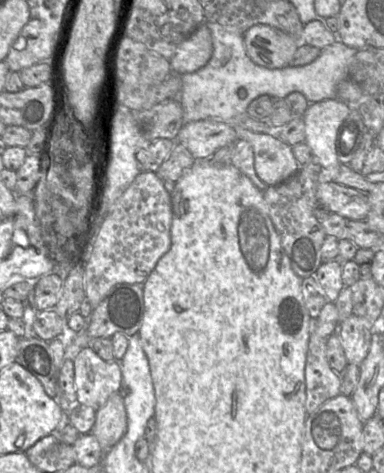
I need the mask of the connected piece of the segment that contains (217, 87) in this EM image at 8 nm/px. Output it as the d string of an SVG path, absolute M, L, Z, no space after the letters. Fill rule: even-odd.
M206 23L212 35L213 54L209 62L201 69L180 75L182 87L178 100L183 108L183 124L199 120L230 121L244 115L248 105L261 95L269 95L276 100L285 99L292 92L300 92L310 104L326 99L336 99L337 85L348 78L349 62L358 51L337 39L333 44L321 49L319 56L309 64L270 69L257 65L249 58L245 50L243 34L228 30L218 23Z

